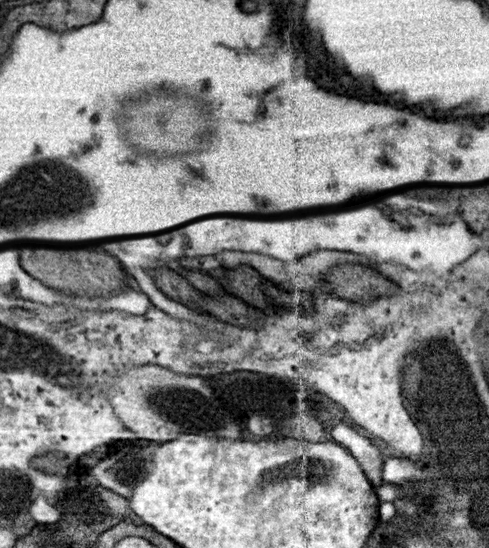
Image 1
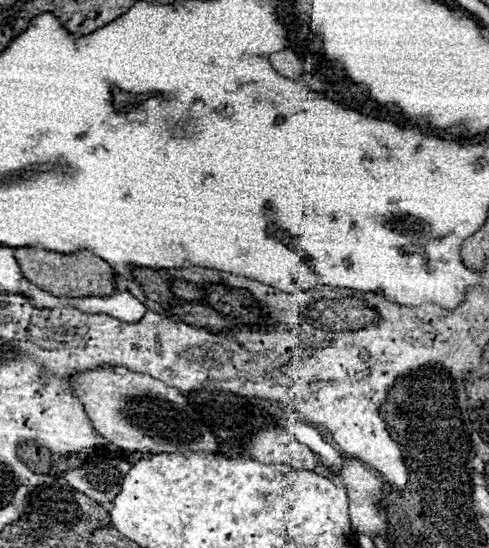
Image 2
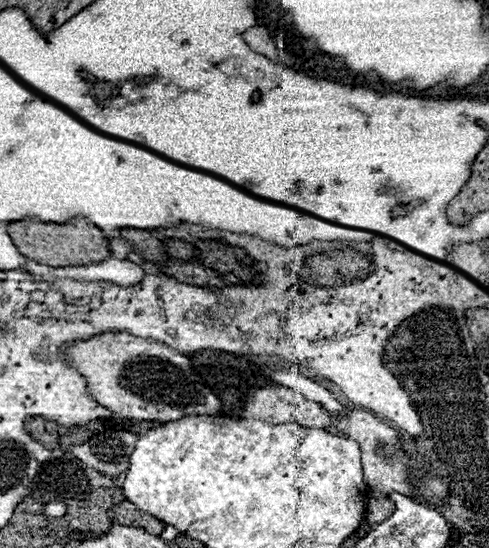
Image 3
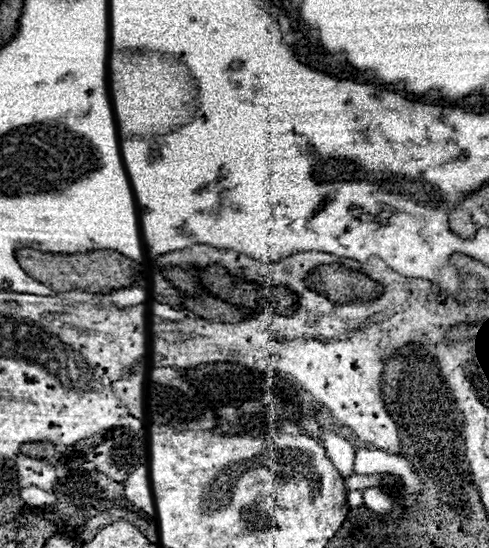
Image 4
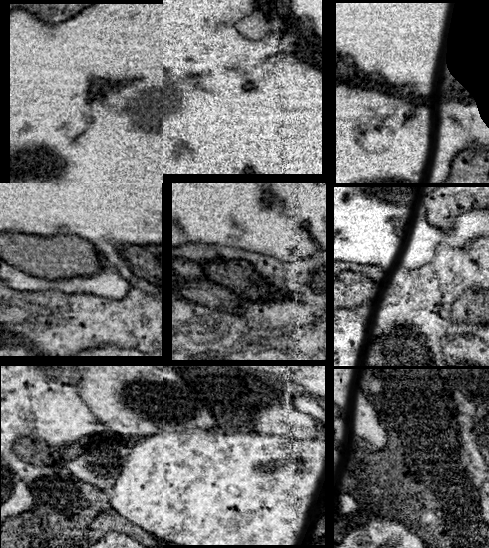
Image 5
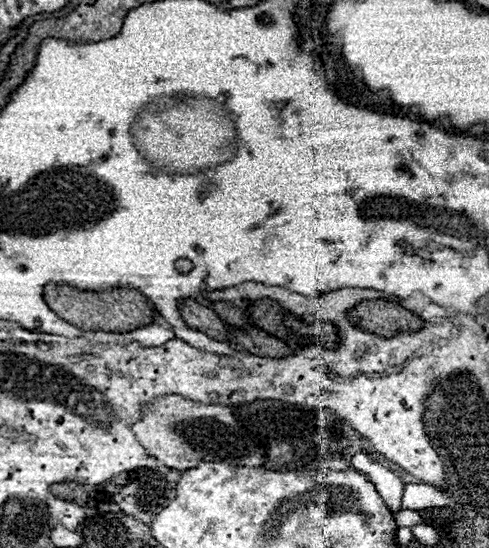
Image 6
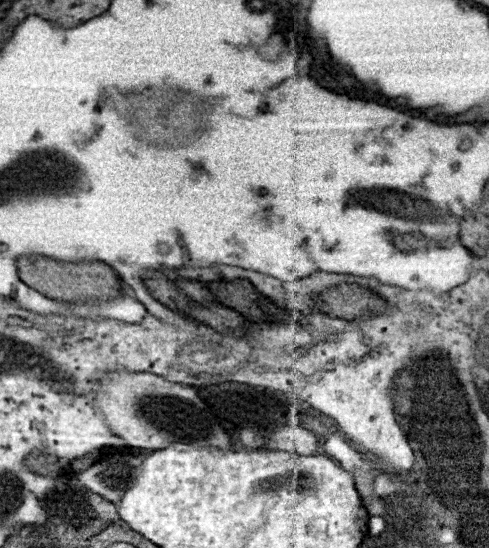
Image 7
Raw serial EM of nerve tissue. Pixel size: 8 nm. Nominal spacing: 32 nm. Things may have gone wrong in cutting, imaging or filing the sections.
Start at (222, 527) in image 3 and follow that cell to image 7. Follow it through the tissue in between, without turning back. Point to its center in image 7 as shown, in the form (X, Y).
(272, 522)

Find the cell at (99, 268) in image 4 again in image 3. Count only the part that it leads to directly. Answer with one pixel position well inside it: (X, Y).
(74, 244)

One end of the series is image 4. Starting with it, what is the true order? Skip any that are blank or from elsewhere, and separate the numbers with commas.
4, 6, 1, 7, 5, 2, 3

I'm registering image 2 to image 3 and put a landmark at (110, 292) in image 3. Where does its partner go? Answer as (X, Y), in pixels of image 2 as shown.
(109, 323)

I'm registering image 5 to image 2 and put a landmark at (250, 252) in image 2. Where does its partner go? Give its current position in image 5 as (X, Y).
(244, 223)

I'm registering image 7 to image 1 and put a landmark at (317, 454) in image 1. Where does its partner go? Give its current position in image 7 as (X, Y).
(308, 467)

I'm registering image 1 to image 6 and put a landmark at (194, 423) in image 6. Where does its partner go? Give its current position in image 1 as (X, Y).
(174, 395)

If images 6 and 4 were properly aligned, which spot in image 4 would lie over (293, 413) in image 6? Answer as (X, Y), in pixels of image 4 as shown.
(240, 375)

